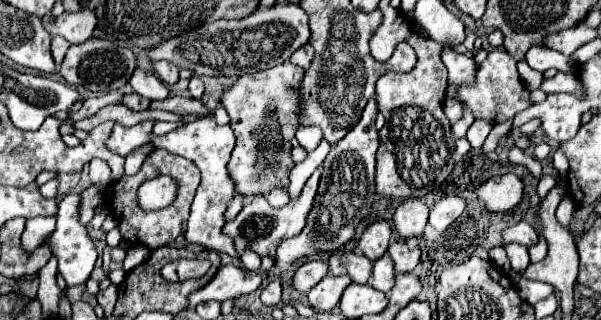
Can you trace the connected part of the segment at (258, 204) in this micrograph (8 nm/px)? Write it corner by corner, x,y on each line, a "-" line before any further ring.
321,168
315,170
315,174
307,180
307,184
305,184
305,188
303,188
303,194
299,196
299,200
297,200
295,204
287,204
287,206
281,208
281,210
273,210
273,208
267,204
267,200
265,200
263,196
259,196
259,198
251,200
251,204
247,204
247,206
237,214
237,218
233,218
231,222
227,222
227,224
223,226
223,234
233,240
237,254
243,254
243,250
249,248
249,250
257,252
261,258
269,256
269,258
273,260
273,264
277,266
277,264
279,264
279,262
277,262
277,256
275,256
277,246
279,246
279,242
281,242
283,238
293,238
293,236
297,236
297,234
303,230
305,216
307,216
307,212
309,212
309,208
311,208
311,204
313,204
315,192
317,192
319,176
321,176

